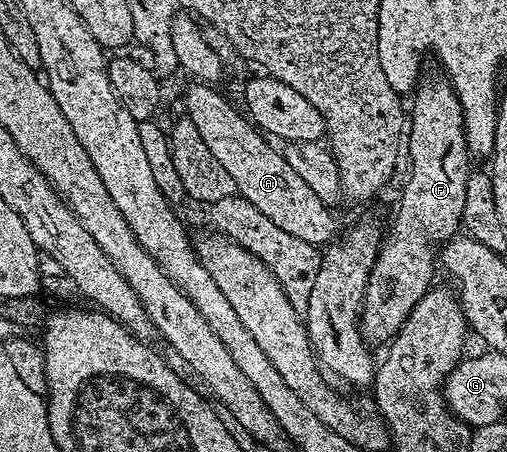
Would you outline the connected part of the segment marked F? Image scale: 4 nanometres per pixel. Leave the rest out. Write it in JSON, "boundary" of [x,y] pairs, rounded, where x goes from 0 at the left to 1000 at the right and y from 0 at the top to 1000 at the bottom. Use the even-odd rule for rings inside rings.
{"boundary":[[[832,173],[813,219],[817,232],[805,239],[811,296],[801,409],[793,416],[769,515],[763,522],[759,515],[751,533],[734,604],[734,653],[710,699],[714,750],[730,765],[767,763],[785,741],[809,688],[858,626],[856,584],[860,593],[860,551],[868,535],[899,522],[913,502],[915,438],[931,383],[931,347],[919,321],[903,212],[878,173]]]}

